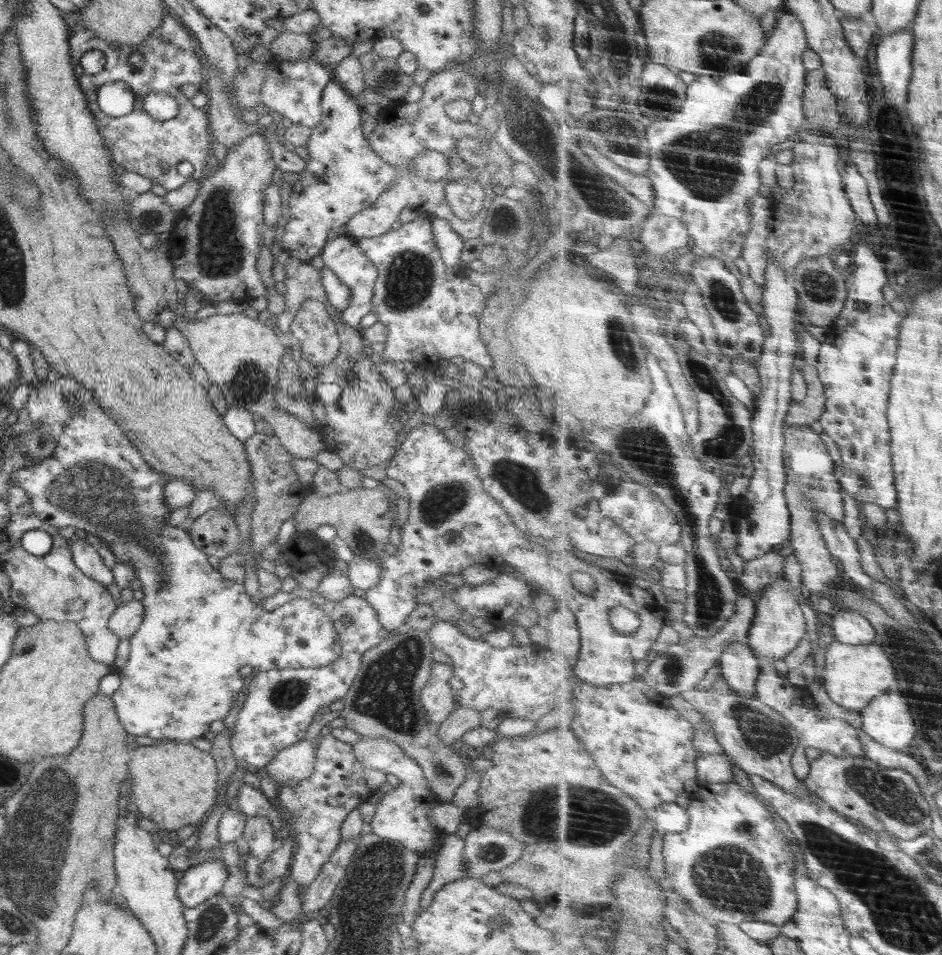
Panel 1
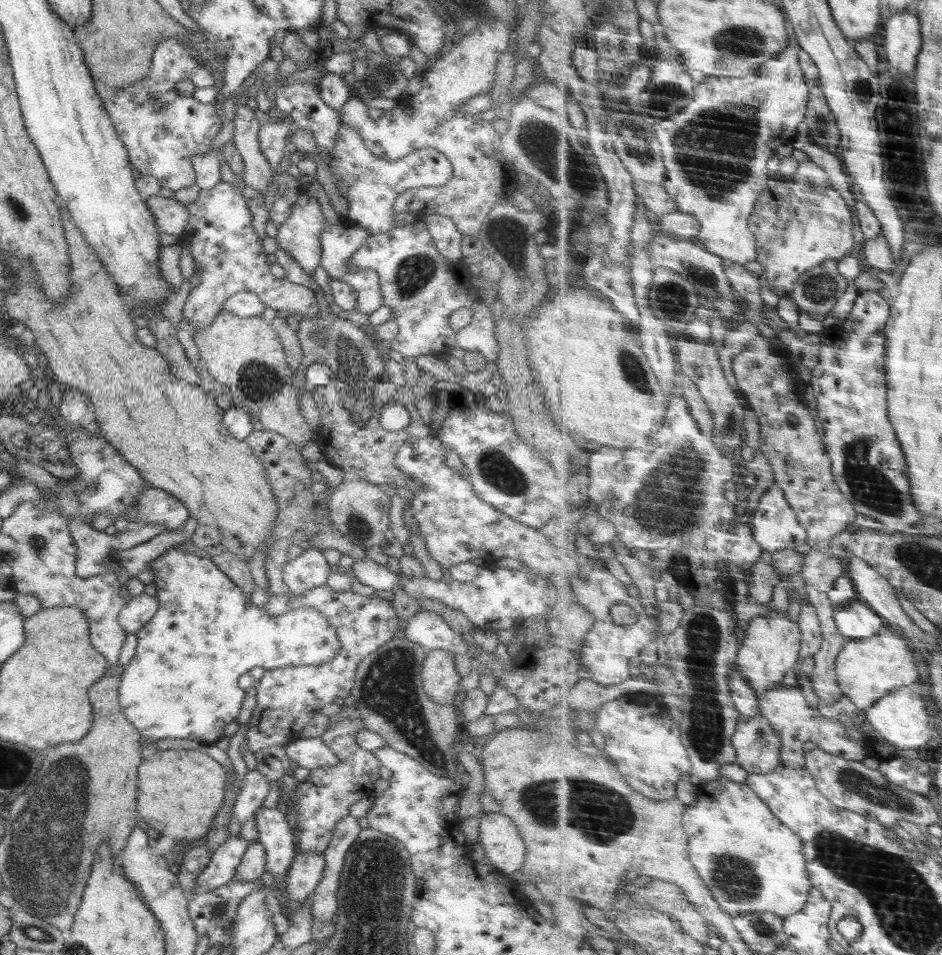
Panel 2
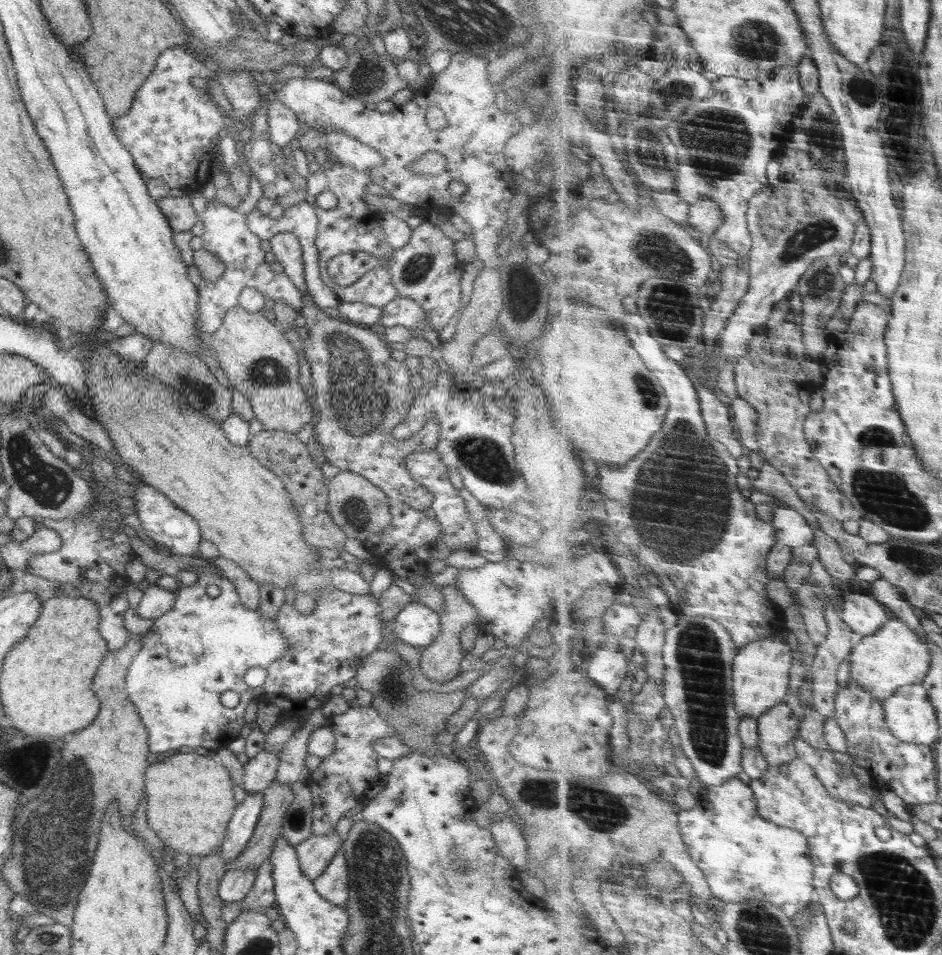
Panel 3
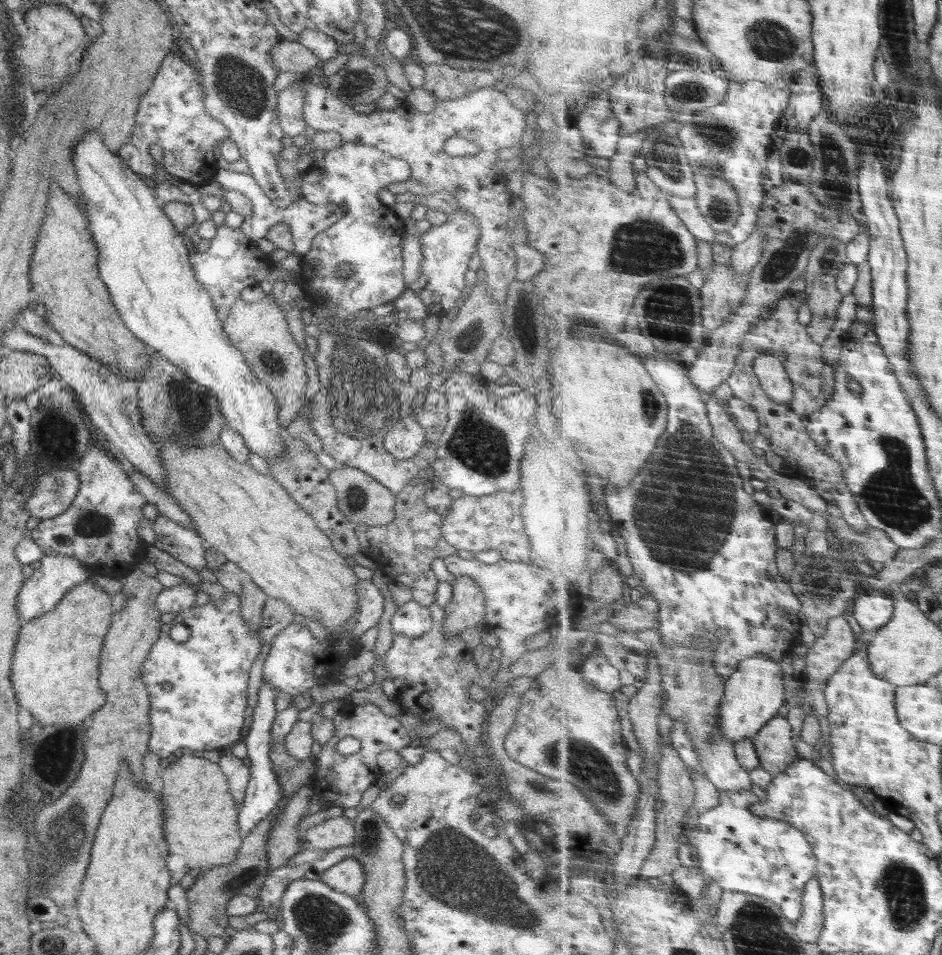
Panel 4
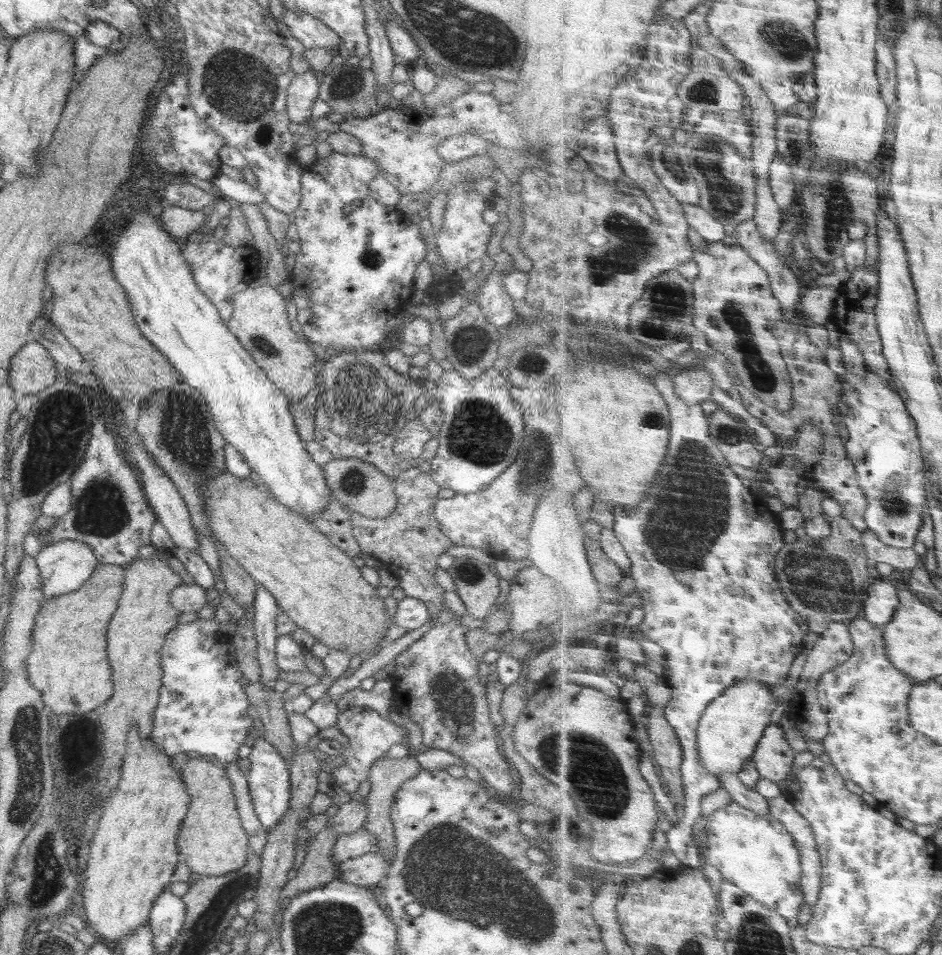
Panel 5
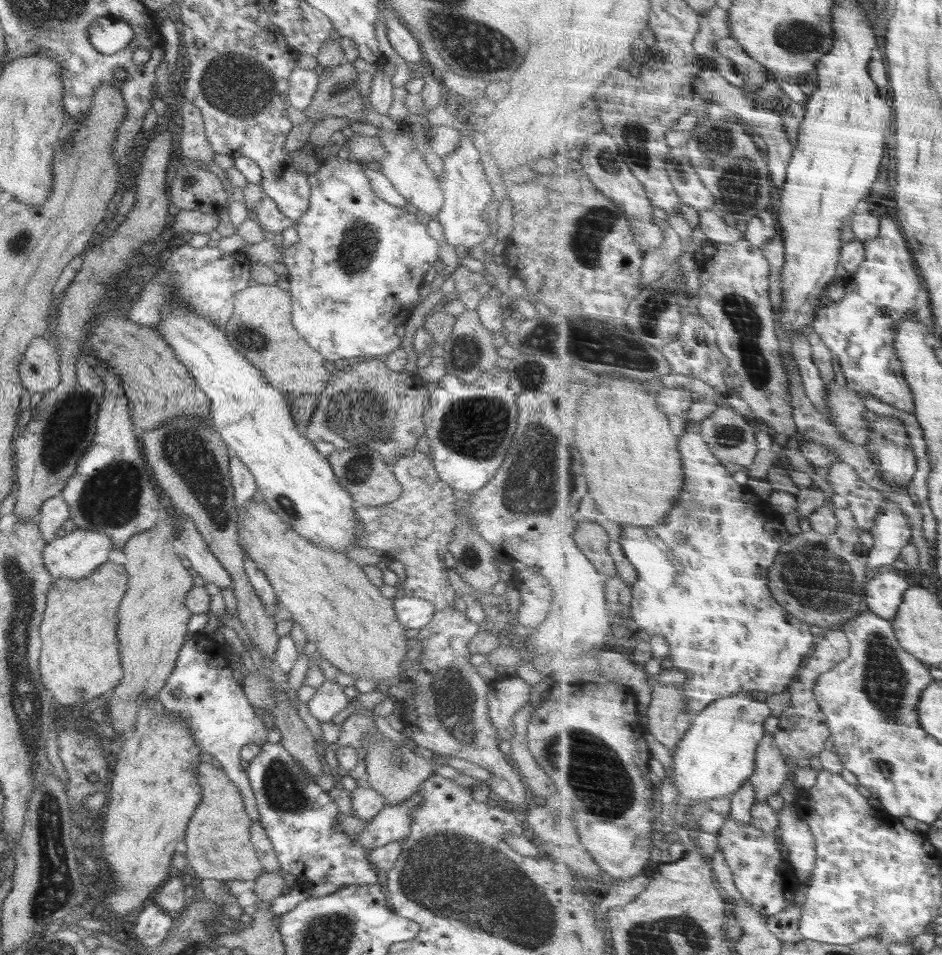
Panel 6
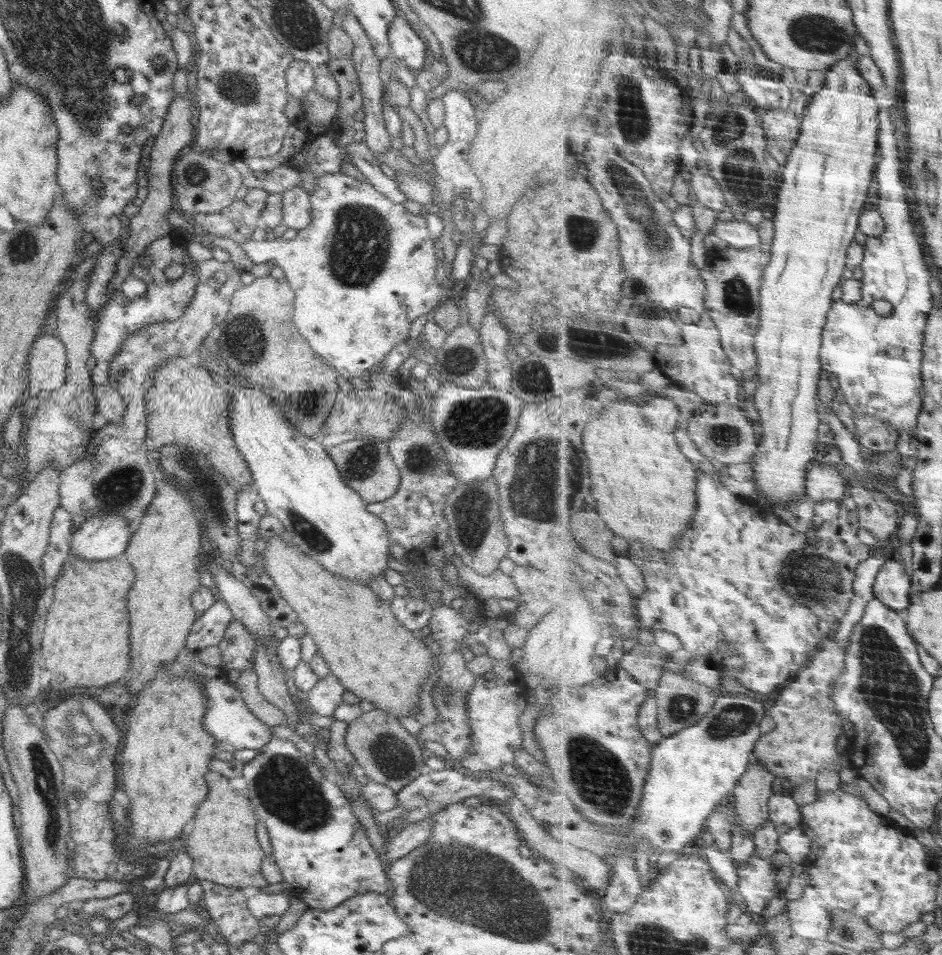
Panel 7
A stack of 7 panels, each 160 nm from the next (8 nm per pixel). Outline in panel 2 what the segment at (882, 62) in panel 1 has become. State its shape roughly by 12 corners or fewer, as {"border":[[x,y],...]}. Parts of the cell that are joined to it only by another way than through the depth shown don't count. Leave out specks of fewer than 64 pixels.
{"border":[[918,12],[885,22],[890,66],[910,74],[922,52]]}

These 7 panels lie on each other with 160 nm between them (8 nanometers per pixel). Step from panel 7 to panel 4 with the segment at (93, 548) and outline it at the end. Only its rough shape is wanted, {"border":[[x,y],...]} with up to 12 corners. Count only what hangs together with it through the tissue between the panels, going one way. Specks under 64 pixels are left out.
{"border":[[44,555],[18,594],[40,618],[93,575],[74,556]]}

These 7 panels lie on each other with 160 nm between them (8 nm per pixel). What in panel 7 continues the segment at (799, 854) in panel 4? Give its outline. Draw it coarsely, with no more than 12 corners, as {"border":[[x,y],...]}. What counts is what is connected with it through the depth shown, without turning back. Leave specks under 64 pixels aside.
{"border":[[755,854],[736,867],[738,892],[755,916],[784,896],[782,870]]}

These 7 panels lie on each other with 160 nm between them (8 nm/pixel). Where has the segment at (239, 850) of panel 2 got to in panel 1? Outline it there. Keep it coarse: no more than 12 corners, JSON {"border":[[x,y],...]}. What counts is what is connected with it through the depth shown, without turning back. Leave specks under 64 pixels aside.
{"border":[[222,860],[190,866],[177,884],[180,902],[196,908],[220,892]]}

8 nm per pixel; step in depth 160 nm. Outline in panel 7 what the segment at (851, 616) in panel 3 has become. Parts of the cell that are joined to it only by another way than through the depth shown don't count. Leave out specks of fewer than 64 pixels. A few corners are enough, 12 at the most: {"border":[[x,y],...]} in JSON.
{"border":[[889,561],[875,585],[884,604],[907,612],[913,576],[904,562]]}

